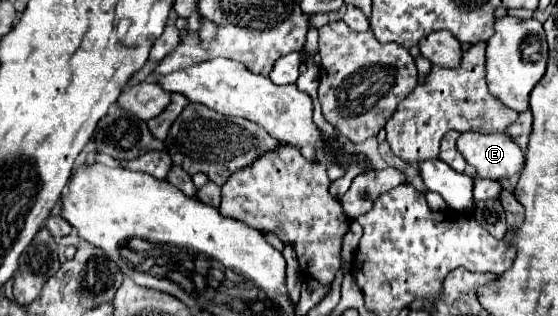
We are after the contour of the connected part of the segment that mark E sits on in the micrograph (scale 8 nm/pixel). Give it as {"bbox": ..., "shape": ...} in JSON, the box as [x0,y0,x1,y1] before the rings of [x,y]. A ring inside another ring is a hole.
{"bbox":[458,133,524,179],"shape":[[[460,133],[458,151],[486,179],[510,177],[524,167],[524,151],[506,133]]]}

